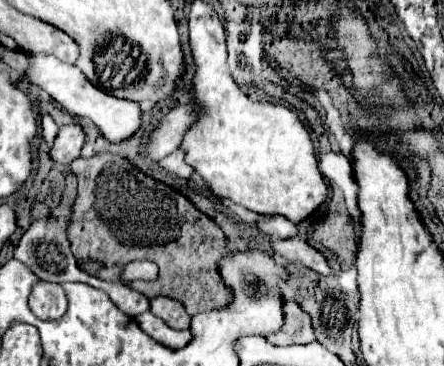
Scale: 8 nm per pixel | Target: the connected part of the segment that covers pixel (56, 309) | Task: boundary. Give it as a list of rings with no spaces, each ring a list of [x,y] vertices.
[[[41,282],[39,286],[33,286],[35,290],[31,292],[31,310],[41,318],[41,320],[53,320],[65,314],[67,310],[67,298],[65,292],[59,284],[51,282]]]

